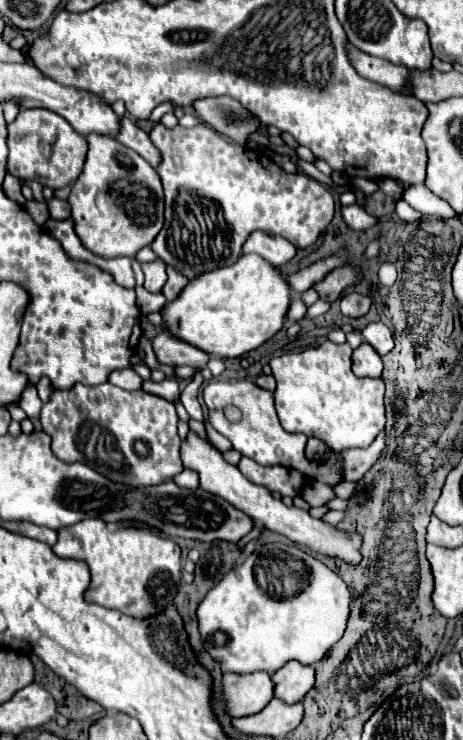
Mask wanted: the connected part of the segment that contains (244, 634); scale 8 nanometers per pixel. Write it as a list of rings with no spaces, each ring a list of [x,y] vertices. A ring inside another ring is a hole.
[[[264,544],[256,548],[242,564],[234,566],[222,580],[208,592],[208,596],[198,606],[198,622],[200,632],[226,632],[230,642],[226,646],[210,646],[210,654],[214,660],[222,662],[222,672],[276,672],[288,660],[300,660],[304,664],[314,664],[322,660],[322,656],[342,638],[348,618],[350,618],[350,602],[352,594],[346,582],[332,572],[326,564],[322,564],[312,554],[296,548],[294,544]],[[276,578],[282,584],[290,584],[290,596],[282,594],[274,588],[264,588],[262,584],[276,584]]]

